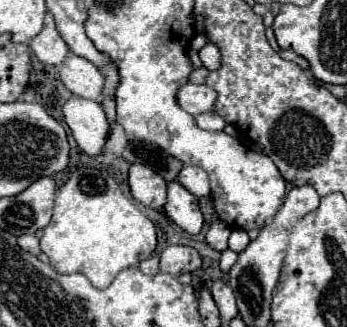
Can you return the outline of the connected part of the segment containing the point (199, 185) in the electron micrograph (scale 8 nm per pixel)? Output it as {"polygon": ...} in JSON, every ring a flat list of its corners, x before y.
{"polygon":[[186,165,180,175,178,181,196,197,206,197,210,195,210,183,208,183,208,175,202,167,194,167,194,165]]}

